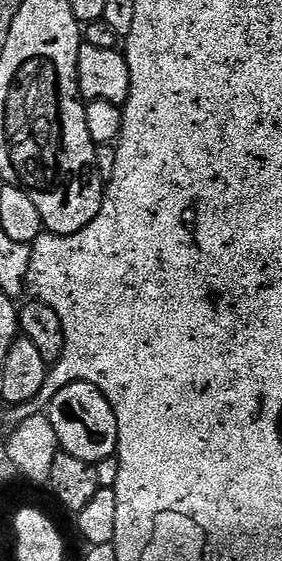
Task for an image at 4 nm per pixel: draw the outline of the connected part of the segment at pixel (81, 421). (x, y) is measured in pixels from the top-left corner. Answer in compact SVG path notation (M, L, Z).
M72 383L59 389L59 393L55 393L55 397L47 405L47 418L64 454L79 457L91 464L116 456L119 437L117 418L107 397L99 389L95 389L95 385Z

